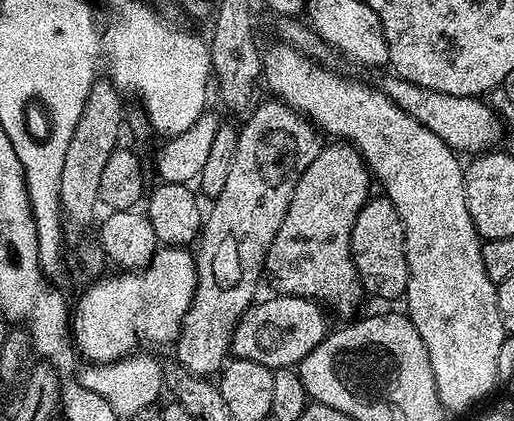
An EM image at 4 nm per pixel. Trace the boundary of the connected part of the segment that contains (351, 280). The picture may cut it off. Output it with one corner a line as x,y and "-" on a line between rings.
328,144
314,156
314,164
302,172
298,184
294,188
294,196
290,200
290,208
286,208
286,216
282,220
282,228
278,228
278,236
268,249
264,261
267,277
272,277
275,288
282,294
293,294
299,298
311,298
323,304
333,315
341,314
344,320
351,319
352,314
360,306
360,298
365,297
364,288
360,285
360,277
354,268
350,236
354,220
358,220
358,212
363,208
374,190
374,179
364,157
351,144

